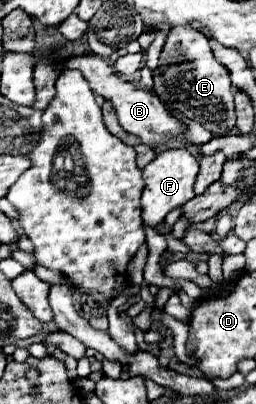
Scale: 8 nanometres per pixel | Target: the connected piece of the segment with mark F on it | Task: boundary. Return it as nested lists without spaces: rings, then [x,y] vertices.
[[[169,149],[159,153],[145,169],[143,169],[143,179],[147,183],[143,197],[141,197],[141,207],[143,207],[143,223],[147,227],[159,225],[169,211],[175,207],[181,207],[189,199],[195,197],[193,193],[193,183],[199,173],[199,161],[187,151],[187,149]]]

